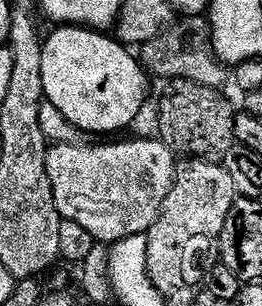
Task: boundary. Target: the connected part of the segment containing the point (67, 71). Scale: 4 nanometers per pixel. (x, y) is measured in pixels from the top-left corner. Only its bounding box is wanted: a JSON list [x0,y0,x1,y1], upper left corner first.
[41,25,149,137]

